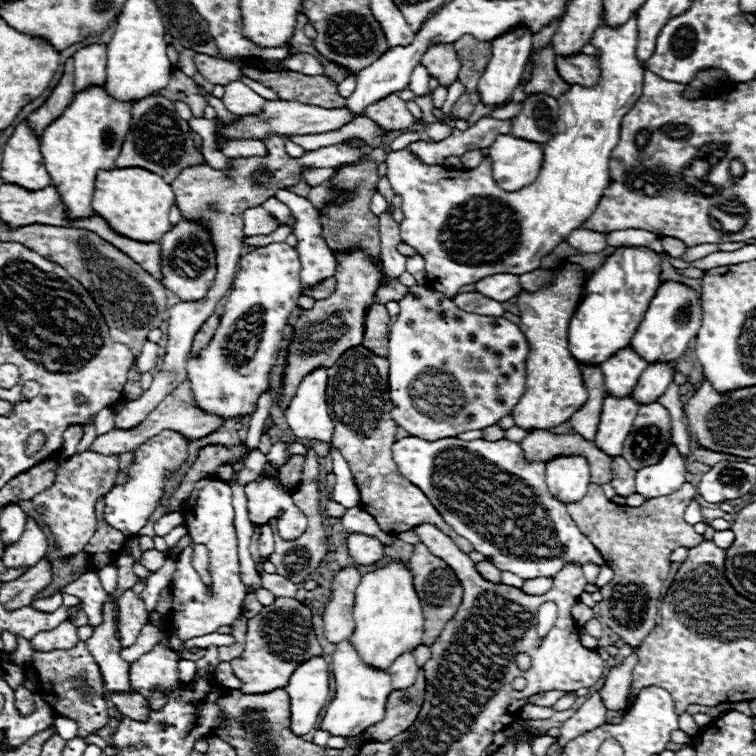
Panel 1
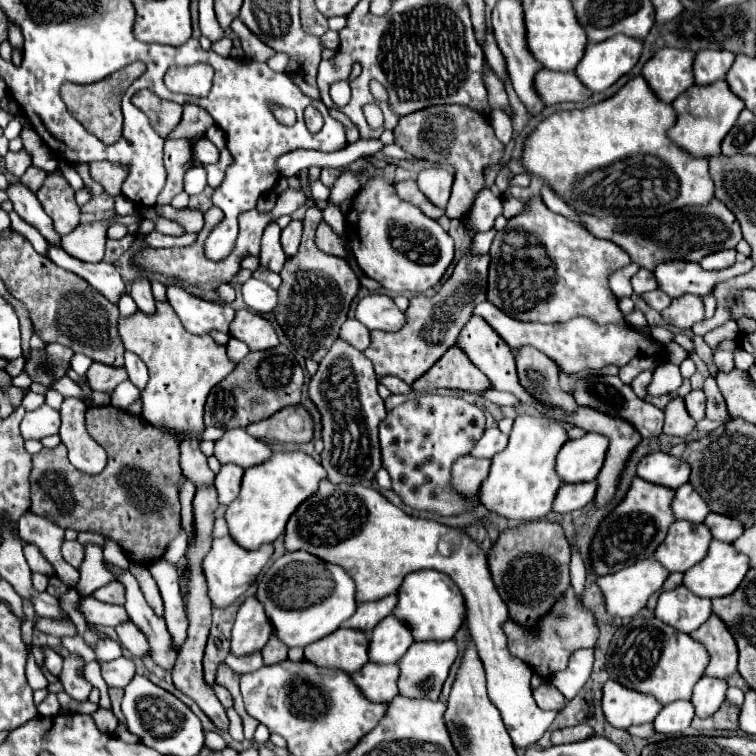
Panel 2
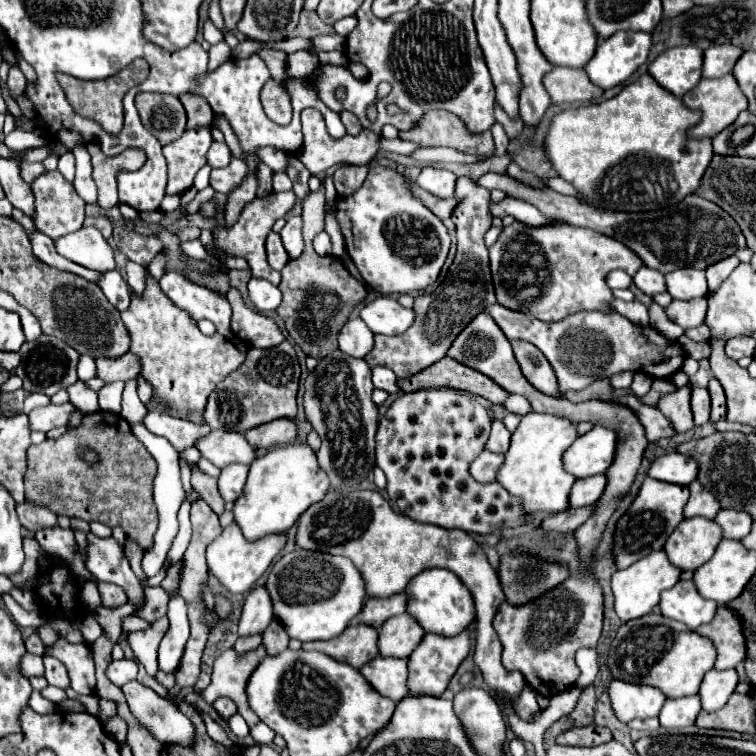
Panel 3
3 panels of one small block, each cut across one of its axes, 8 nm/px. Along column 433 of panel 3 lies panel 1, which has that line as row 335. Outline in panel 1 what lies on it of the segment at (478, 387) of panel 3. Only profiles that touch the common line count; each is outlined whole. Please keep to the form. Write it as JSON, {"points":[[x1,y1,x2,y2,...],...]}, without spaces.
{"points":[[372,304,366,316,364,346,374,354,388,356,388,332,390,332,390,314,384,304]]}

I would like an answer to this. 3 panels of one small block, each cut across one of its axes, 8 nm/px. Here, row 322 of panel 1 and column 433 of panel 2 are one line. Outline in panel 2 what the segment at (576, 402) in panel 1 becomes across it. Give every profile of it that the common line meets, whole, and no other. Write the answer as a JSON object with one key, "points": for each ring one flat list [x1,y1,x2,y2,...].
{"points":[[322,480,316,496,310,496,288,520,284,544,288,552,306,550,332,564,344,564,348,574,356,580,360,602,396,594,404,576,416,570,432,568,448,574,466,596,466,622,484,664,488,696,500,710,514,746,526,748,536,744,550,728,558,712,536,708,530,692,532,670,508,652,508,640,502,630,508,608,492,582,484,550,466,532,436,520,408,516,374,488]]}

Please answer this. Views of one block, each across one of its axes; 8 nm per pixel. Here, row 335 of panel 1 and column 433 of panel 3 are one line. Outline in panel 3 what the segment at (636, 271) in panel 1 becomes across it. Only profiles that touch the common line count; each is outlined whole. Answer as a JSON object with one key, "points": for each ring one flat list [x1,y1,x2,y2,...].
{"points":[[424,570,412,578,404,590,408,596,406,612,420,622,426,632,438,636,456,636,474,620,474,604,470,592,450,570]]}

